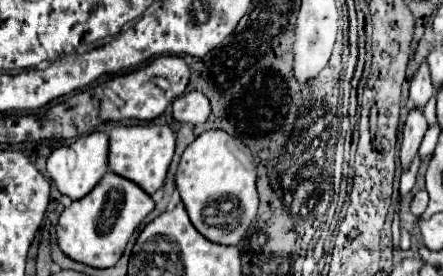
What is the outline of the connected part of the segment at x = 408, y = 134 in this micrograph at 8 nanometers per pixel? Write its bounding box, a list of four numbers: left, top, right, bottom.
[399,106,427,170]

